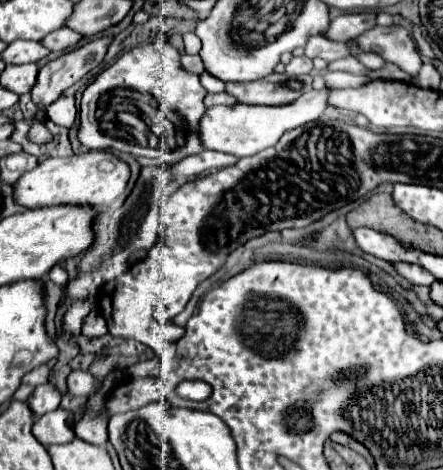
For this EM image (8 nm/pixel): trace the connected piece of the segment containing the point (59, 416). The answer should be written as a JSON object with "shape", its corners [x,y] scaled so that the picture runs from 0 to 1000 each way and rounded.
{"shape":[[[124,870],[115,879],[93,883],[79,896],[74,926],[102,951],[124,947],[124,943],[151,943],[151,926],[156,926],[156,938],[169,930],[169,921],[160,913],[160,900],[156,900],[156,921],[151,921],[151,898],[167,898],[167,881],[147,874],[147,870]]]}

